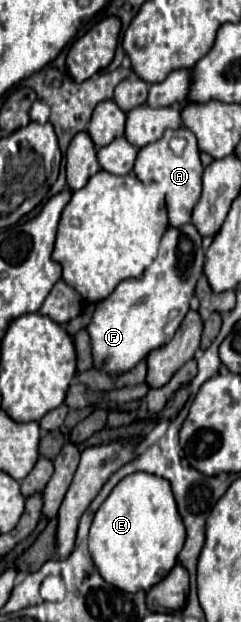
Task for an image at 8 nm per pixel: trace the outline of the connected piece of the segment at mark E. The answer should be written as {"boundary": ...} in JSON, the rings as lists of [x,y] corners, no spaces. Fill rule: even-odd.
{"boundary":[[[135,472],[123,478],[97,510],[89,530],[89,552],[99,574],[119,590],[137,592],[159,584],[177,564],[185,526],[165,478]]]}

